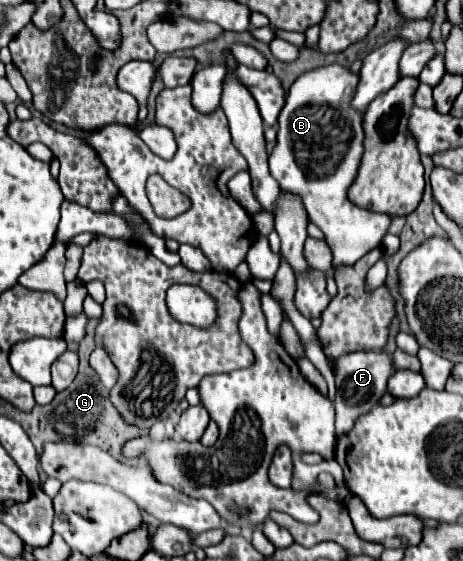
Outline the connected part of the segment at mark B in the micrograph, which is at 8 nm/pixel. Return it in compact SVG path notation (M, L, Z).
M336 63L302 73L286 95L286 105L278 117L278 143L270 155L272 177L280 183L282 191L290 191L292 195L298 195L302 199L302 205L310 221L324 233L326 243L332 247L334 267L352 265L374 247L380 247L392 223L390 215L356 207L356 203L348 199L348 187L356 179L356 171L360 167L360 155L364 153L364 127L362 127L364 113L352 111L350 105L358 81L360 81L358 73L352 73L350 69Z

